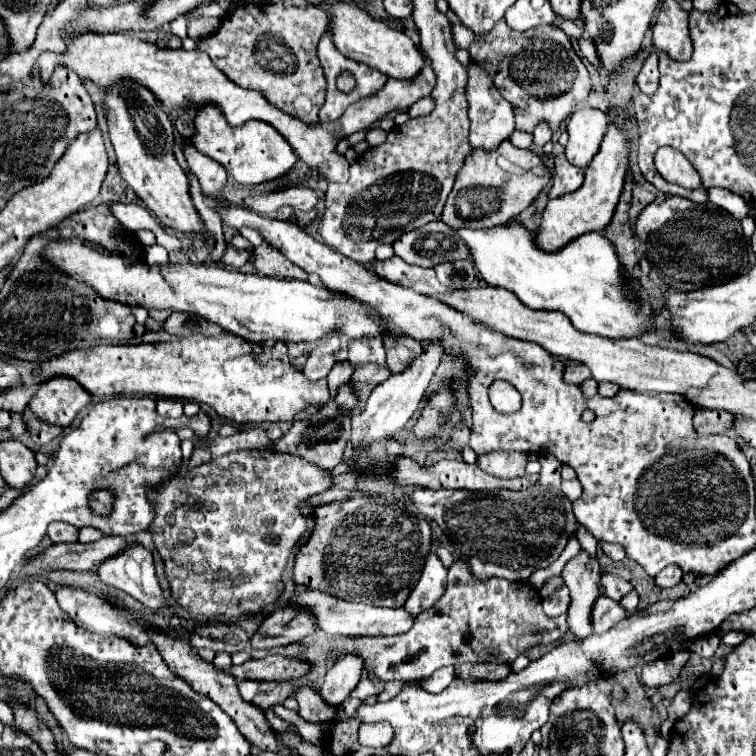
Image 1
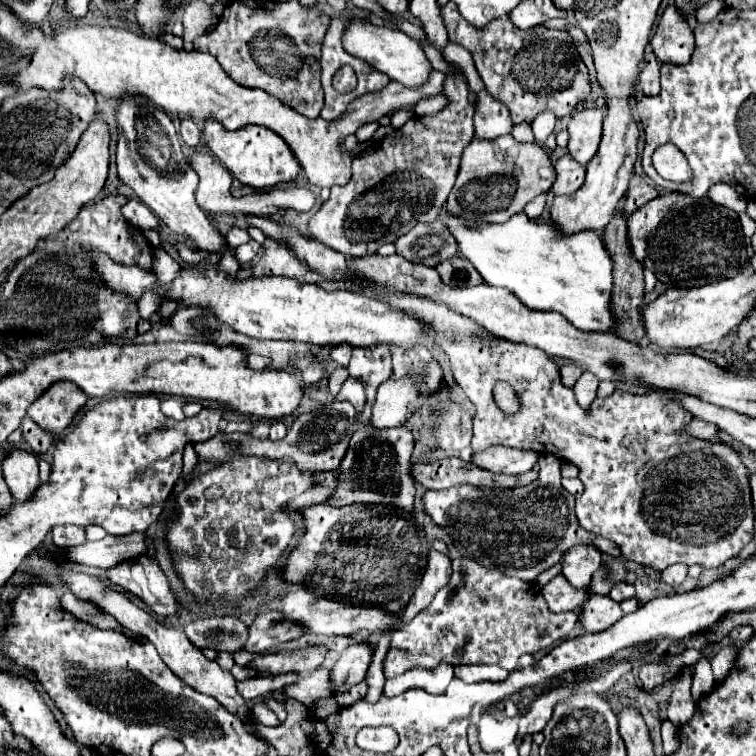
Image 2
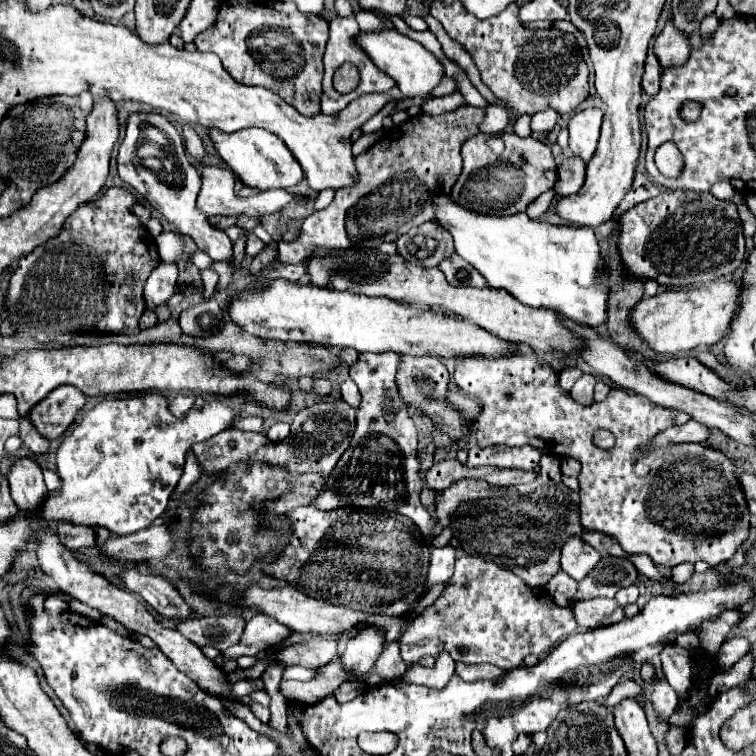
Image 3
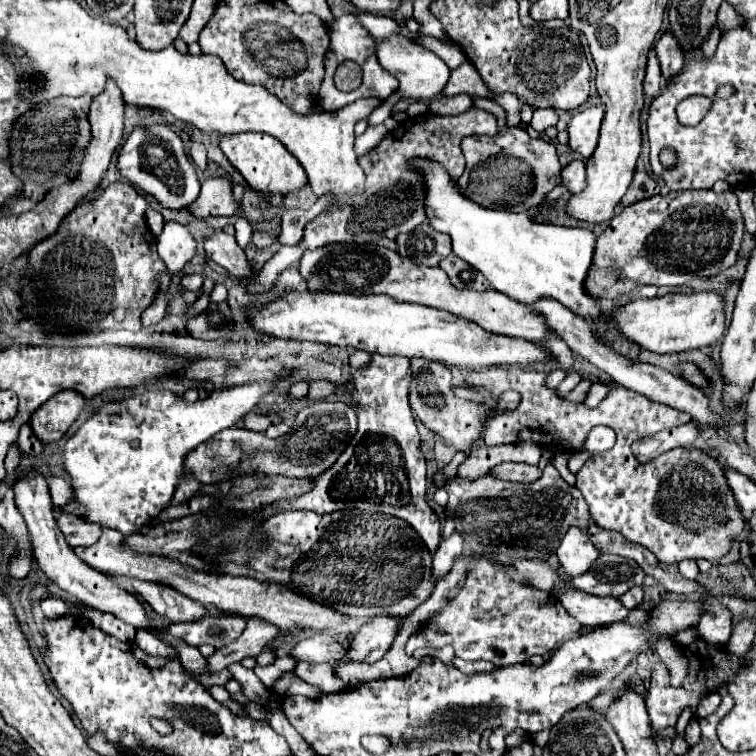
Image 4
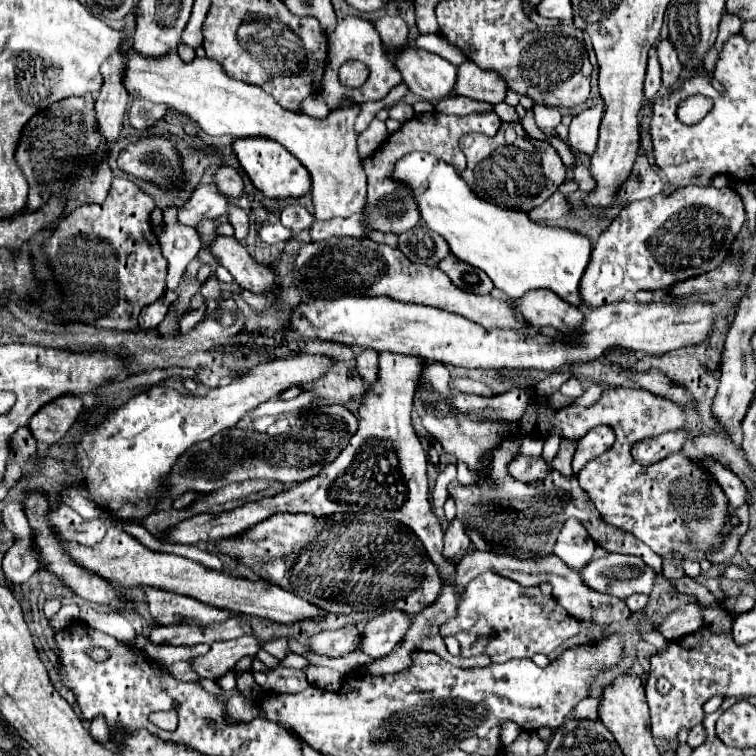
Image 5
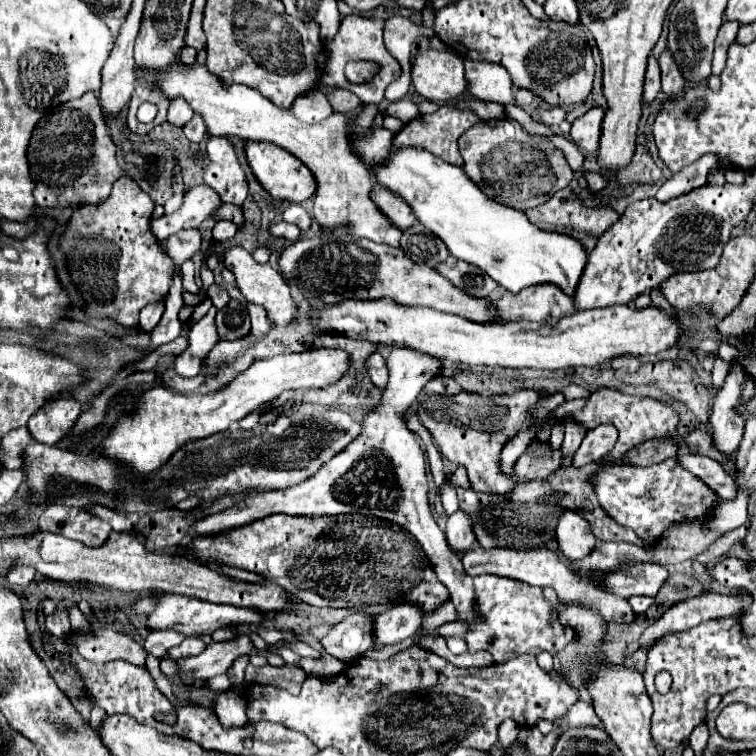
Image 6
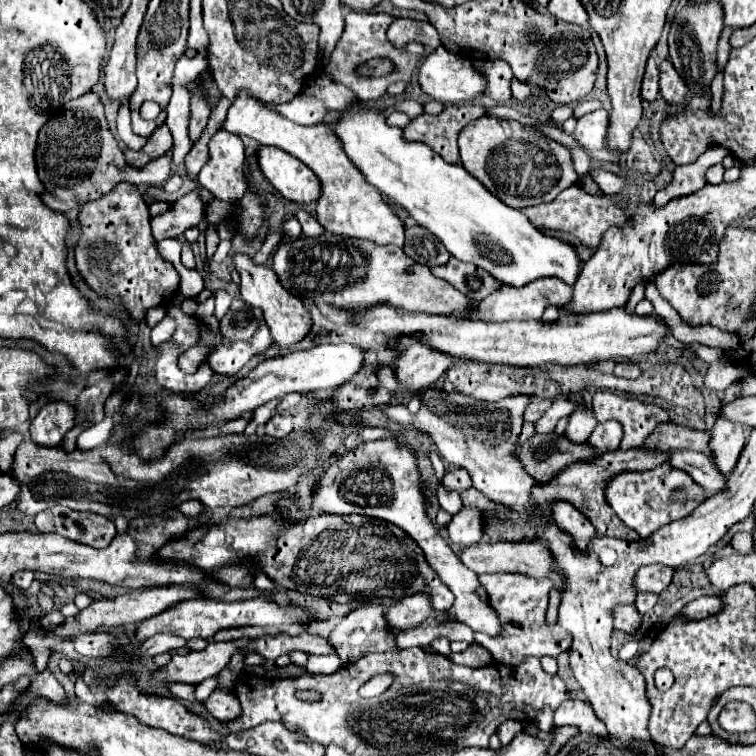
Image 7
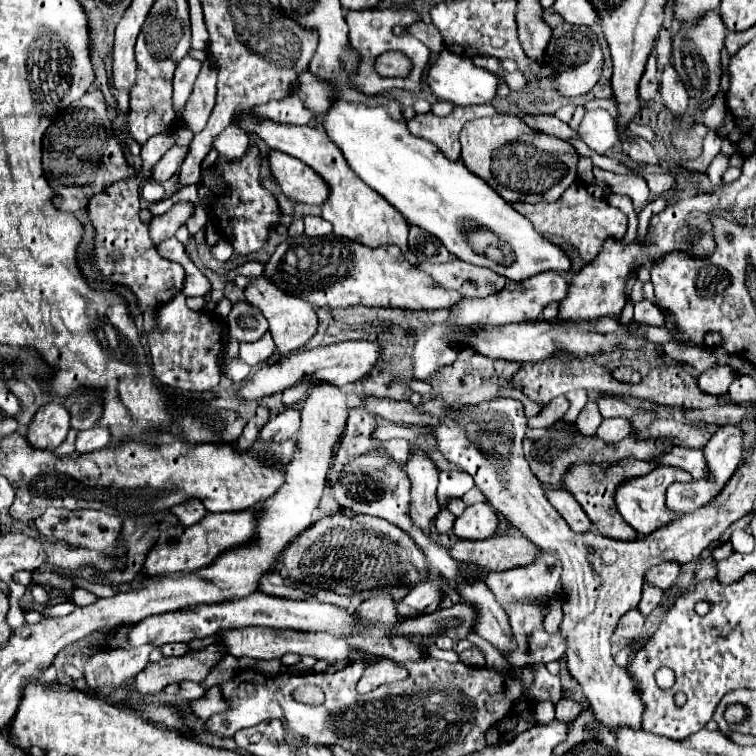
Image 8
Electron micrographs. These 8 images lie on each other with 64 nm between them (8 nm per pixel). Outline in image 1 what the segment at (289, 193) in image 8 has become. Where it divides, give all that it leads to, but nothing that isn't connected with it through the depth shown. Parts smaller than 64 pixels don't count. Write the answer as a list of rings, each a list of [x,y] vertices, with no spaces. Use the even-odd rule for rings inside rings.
[[[202,104],[194,116],[194,134],[190,136],[192,146],[216,160],[226,168],[226,172],[240,184],[262,184],[286,174],[298,160],[292,146],[284,140],[280,132],[274,132],[266,122],[246,122],[242,126],[230,126],[216,104]]]

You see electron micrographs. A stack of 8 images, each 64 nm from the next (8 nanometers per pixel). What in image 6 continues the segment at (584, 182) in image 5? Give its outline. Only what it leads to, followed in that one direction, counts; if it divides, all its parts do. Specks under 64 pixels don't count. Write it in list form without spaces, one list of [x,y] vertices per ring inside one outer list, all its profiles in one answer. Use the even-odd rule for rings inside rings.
[[[584,172],[584,178],[586,178],[588,188],[590,188],[592,192],[600,192],[600,190],[604,190],[604,188],[608,186],[606,176],[602,176],[600,172]]]

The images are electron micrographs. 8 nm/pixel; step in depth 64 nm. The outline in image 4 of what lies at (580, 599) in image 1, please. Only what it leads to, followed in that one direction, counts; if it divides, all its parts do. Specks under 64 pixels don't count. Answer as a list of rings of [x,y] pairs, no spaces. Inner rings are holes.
[[[570,528],[558,546],[558,558],[568,576],[582,576],[596,562],[600,552],[590,544],[590,538],[578,528]]]

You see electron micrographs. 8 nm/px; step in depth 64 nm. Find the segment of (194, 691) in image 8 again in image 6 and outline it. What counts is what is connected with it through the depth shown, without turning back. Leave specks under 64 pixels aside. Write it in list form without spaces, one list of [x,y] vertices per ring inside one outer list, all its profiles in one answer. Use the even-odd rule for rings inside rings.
[[[222,674],[222,676],[214,676],[208,680],[208,686],[210,688],[204,688],[204,690],[214,690],[214,692],[226,692],[232,688],[232,682],[230,682],[230,676],[228,674]]]

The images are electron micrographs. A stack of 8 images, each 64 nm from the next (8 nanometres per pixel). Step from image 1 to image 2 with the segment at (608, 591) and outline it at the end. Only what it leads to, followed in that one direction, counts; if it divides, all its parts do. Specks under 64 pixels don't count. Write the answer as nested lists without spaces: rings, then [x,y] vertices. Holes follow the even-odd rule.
[[[618,582],[618,584],[614,584],[614,586],[610,588],[610,594],[608,594],[608,596],[614,598],[616,602],[622,602],[624,598],[634,596],[634,586],[628,584],[628,582]]]

